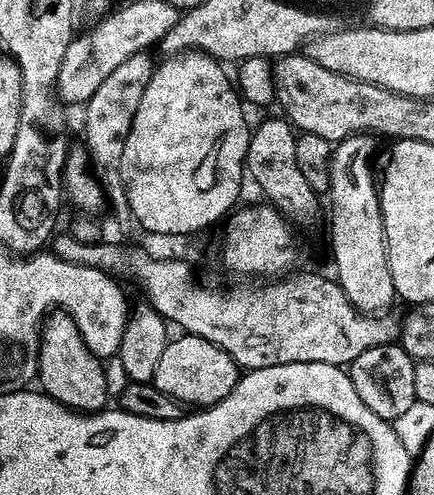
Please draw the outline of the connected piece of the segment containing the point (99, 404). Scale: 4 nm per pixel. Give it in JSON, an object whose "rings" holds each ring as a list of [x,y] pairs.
{"rings":[[[49,311],[38,332],[35,379],[40,380],[39,391],[76,412],[101,411],[109,400],[108,380],[100,364],[103,364],[101,357],[95,356],[86,346],[68,313]]]}

